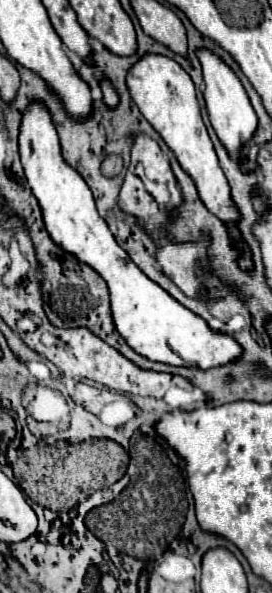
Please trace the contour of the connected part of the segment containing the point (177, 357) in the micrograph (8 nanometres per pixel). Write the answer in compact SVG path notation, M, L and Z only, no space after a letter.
M32 103L24 111L20 127L20 157L26 181L40 203L44 227L50 239L80 263L90 265L110 289L112 317L124 341L142 357L174 367L212 369L234 363L242 357L242 345L228 333L214 331L208 321L180 305L158 283L148 279L116 243L106 221L98 215L86 181L62 159L56 129L42 103Z

